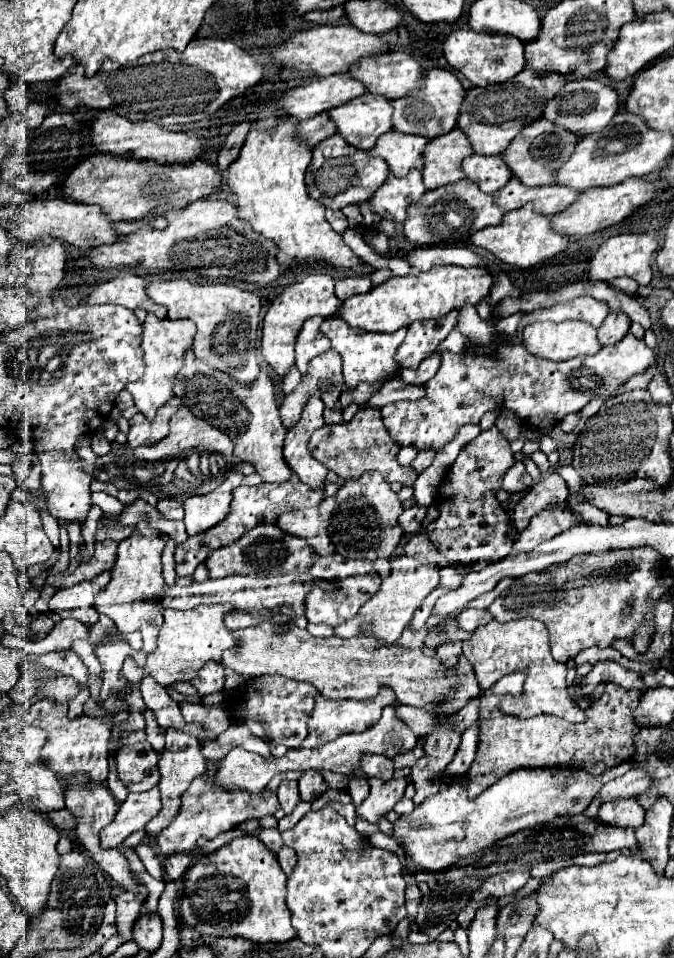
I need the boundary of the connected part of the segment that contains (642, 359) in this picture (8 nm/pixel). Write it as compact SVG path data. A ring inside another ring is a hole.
M625 334L623 340L619 340L613 346L603 346L595 356L577 356L571 360L547 360L531 354L523 344L511 344L505 342L503 336L497 336L493 342L483 346L469 346L461 354L443 352L441 354L441 366L437 374L423 384L425 396L419 400L403 400L393 402L381 408L385 428L389 436L399 446L415 446L419 452L433 448L439 452L447 442L451 442L459 428L465 424L479 424L481 416L489 410L509 408L515 412L525 424L535 428L553 428L557 426L567 414L581 412L581 408L595 396L611 396L619 384L623 384L627 378L641 374L647 370L647 366L655 360L655 350L647 348L643 340L637 340L633 334Z

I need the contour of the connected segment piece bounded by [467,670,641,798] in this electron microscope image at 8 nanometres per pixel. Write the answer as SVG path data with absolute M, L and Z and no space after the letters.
M515 670L481 694L479 748L467 772L467 776L471 776L467 784L471 798L479 796L505 774L517 768L557 768L563 764L579 764L587 768L589 774L601 774L605 768L617 766L621 760L633 756L633 738L641 730L641 726L633 718L633 710L639 702L635 700L635 692L627 692L625 688L619 688L615 684L605 684L605 692L601 694L601 698L593 700L585 708L585 720L581 724L571 724L555 716L535 716L523 720L501 712L499 702L505 696L523 696L525 678L527 672Z

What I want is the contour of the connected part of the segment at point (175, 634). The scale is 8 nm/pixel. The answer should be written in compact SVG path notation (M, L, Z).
M211 604L211 606L197 606L191 610L163 610L163 624L159 628L159 642L155 652L147 656L145 672L135 668L135 662L129 658L123 676L154 676L158 683L167 687L177 682L187 682L197 676L197 670L207 660L221 660L221 652L235 646L233 636L223 624L223 614L227 612L227 604Z

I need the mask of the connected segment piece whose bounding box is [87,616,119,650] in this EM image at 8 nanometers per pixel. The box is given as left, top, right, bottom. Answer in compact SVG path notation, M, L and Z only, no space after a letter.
M101 616L99 622L87 626L87 630L89 630L89 638L87 638L87 640L91 642L91 648L93 648L93 650L97 650L99 644L103 644L105 640L109 640L109 638L113 638L113 636L119 636L115 624L113 624L111 618L107 618L107 616Z

